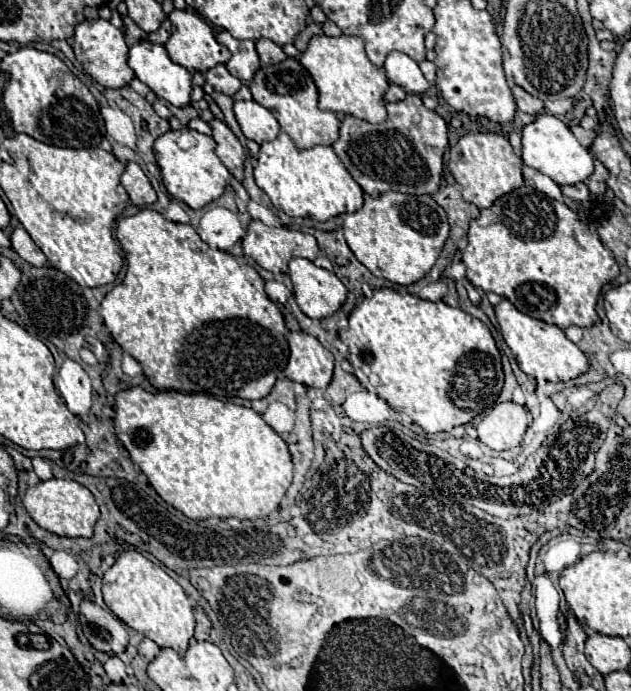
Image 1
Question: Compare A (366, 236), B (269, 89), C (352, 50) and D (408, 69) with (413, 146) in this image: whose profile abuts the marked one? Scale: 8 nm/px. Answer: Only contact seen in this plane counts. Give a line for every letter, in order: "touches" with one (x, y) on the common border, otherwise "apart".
A: touches (398, 192)
B: touches (338, 135)
C: touches (371, 122)
D: touches (414, 94)

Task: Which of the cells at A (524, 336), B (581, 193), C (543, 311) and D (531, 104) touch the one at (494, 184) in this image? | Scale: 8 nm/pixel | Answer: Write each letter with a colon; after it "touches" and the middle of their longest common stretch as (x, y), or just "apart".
A: apart
B: apart
C: touches (501, 196)
D: apart

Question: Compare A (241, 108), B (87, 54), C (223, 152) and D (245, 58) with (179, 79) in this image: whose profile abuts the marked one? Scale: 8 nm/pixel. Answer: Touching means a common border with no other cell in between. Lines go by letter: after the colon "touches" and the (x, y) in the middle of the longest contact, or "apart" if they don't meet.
A: apart
B: touches (128, 63)
C: apart
D: apart

